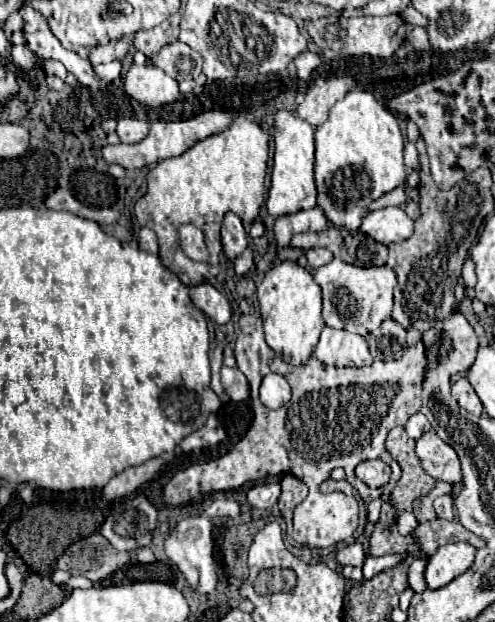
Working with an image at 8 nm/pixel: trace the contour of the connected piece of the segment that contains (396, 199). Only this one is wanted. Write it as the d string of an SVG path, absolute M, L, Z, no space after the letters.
M394 188L392 192L388 192L388 194L384 194L382 198L374 200L374 202L372 202L372 206L370 206L370 210L388 208L388 206L404 206L404 204L406 204L406 200L408 200L406 190L404 190L404 188Z

